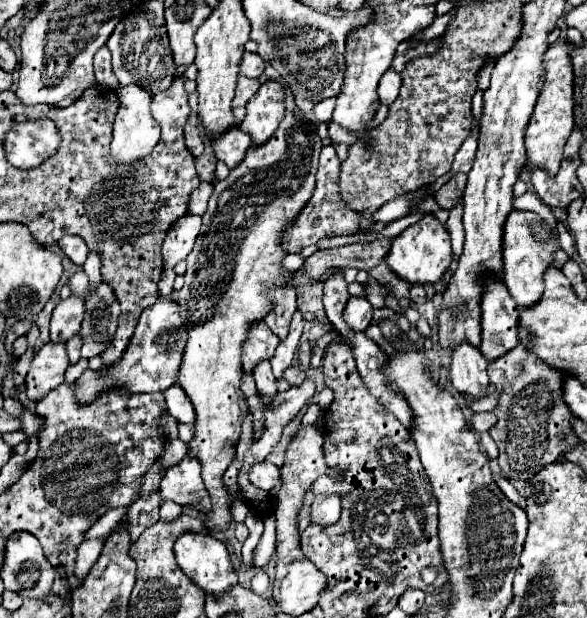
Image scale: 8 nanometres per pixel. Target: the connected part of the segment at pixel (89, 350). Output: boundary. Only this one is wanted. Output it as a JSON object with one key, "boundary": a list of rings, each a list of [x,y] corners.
{"boundary":[[[77,271],[75,275],[71,275],[67,279],[67,285],[69,285],[73,295],[79,295],[79,297],[85,299],[85,319],[83,319],[81,331],[79,331],[81,341],[83,341],[81,355],[85,359],[101,355],[109,347],[109,343],[113,341],[115,331],[117,331],[117,321],[119,321],[119,315],[121,315],[121,307],[119,307],[115,293],[113,293],[113,287],[107,281],[101,281],[97,287],[91,287],[91,283],[89,283],[89,279],[83,271]]]}

